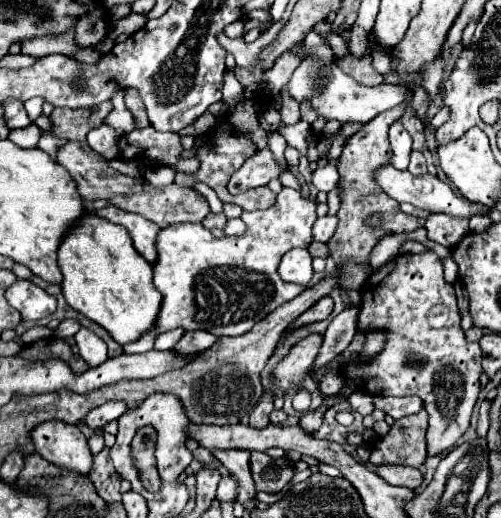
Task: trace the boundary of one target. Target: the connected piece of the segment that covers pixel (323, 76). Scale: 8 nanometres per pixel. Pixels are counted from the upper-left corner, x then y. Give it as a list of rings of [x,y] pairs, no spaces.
[[[311,56],[301,60],[301,64],[295,68],[291,80],[283,86],[283,90],[299,104],[309,102],[311,108],[317,112],[317,116],[325,118],[327,122],[337,120],[341,124],[347,124],[347,122],[365,124],[365,122],[373,120],[377,114],[399,106],[409,94],[403,86],[397,86],[397,84],[379,84],[373,88],[361,86],[351,76],[341,72],[335,62],[325,64],[319,58],[311,58]]]

